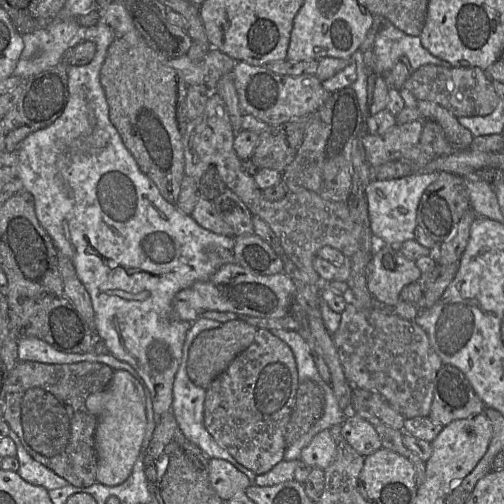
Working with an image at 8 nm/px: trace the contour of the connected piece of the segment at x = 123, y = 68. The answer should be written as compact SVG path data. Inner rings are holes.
M138 31L116 37L110 44L100 70L100 82L109 106L110 121L119 132L126 148L142 172L155 183L163 198L175 205L185 177L182 134L177 109L185 101L189 85L181 72L170 67L168 60L148 46Z

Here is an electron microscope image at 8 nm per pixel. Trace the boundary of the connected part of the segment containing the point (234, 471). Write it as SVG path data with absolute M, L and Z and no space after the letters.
M218 458L209 459L209 479L211 486L223 501L245 493L252 485L246 475L229 462Z

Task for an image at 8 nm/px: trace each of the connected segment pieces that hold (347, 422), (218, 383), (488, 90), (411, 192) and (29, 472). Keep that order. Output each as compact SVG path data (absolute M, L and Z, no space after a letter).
M355 413L346 415L341 425L341 434L347 443L364 457L382 448L374 427Z
M259 328L252 344L206 388L204 426L214 441L241 466L255 475L265 474L284 458L285 431L295 405L298 384L297 364L290 347L269 330Z
M425 64L410 73L403 88L410 91L417 100L435 102L457 118L487 116L498 105L498 95L492 80L487 72L479 67L446 68L435 64Z
M440 172L414 173L397 179L378 180L374 179L366 189L368 201L368 213L370 218L370 228L375 239L380 244L399 246L407 240L414 240L417 224L417 209L424 191L429 185L438 179Z
M10 429L9 438L14 442L19 463L18 475L27 483L54 490L70 485L65 479L34 460L22 445L19 437Z

